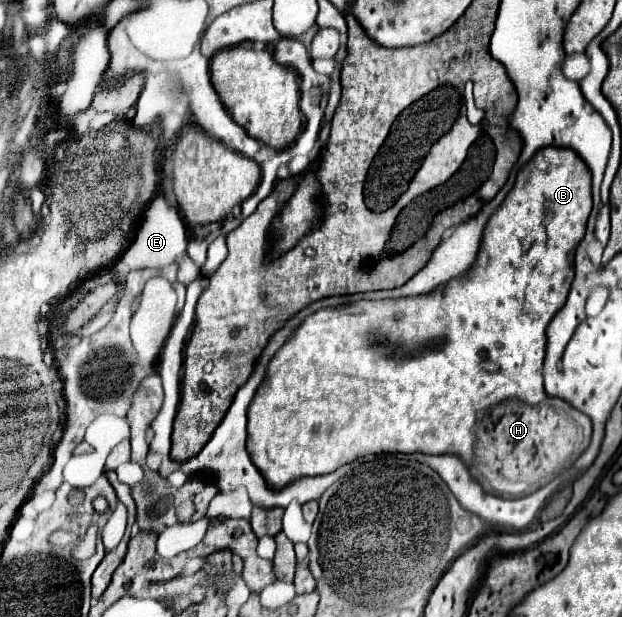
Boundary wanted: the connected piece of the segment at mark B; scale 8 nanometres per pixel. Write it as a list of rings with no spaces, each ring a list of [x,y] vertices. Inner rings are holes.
[[[544,147],[518,171],[512,191],[506,195],[504,203],[490,217],[484,229],[484,239],[482,239],[478,259],[466,275],[452,279],[450,283],[442,285],[440,289],[428,295],[384,299],[384,301],[358,301],[358,303],[340,305],[340,307],[326,307],[310,315],[270,361],[266,379],[258,387],[248,409],[248,453],[252,455],[254,451],[252,461],[262,471],[266,481],[272,487],[280,489],[282,485],[288,485],[294,479],[326,475],[358,457],[376,455],[376,453],[430,453],[430,455],[454,453],[462,457],[466,463],[472,463],[474,443],[476,443],[474,423],[476,423],[478,411],[494,407],[496,403],[510,397],[516,397],[524,403],[538,403],[538,401],[546,401],[548,397],[542,383],[542,363],[546,355],[546,327],[550,319],[558,313],[558,309],[562,309],[562,305],[566,303],[566,297],[574,279],[574,253],[586,233],[586,221],[590,211],[592,211],[592,173],[588,165],[572,149]],[[484,355],[486,355],[486,361],[498,363],[498,371],[488,373],[482,369]]]

